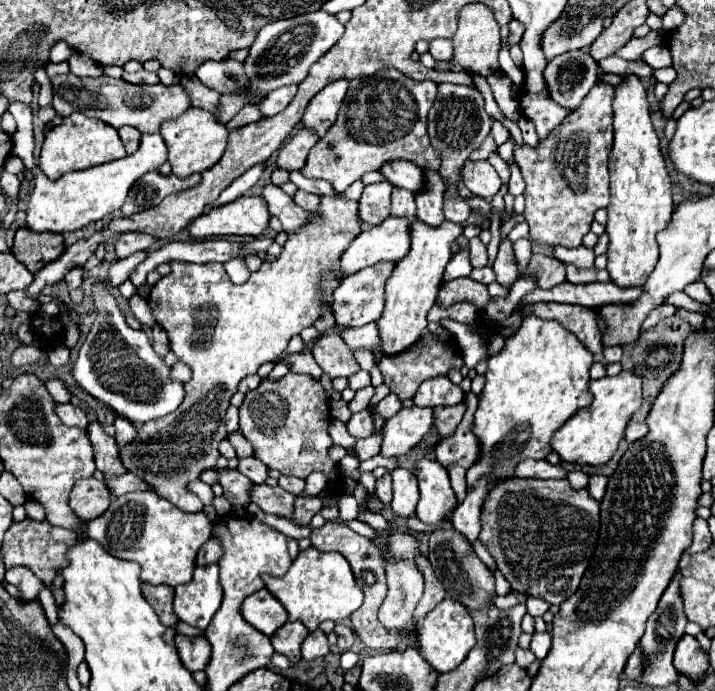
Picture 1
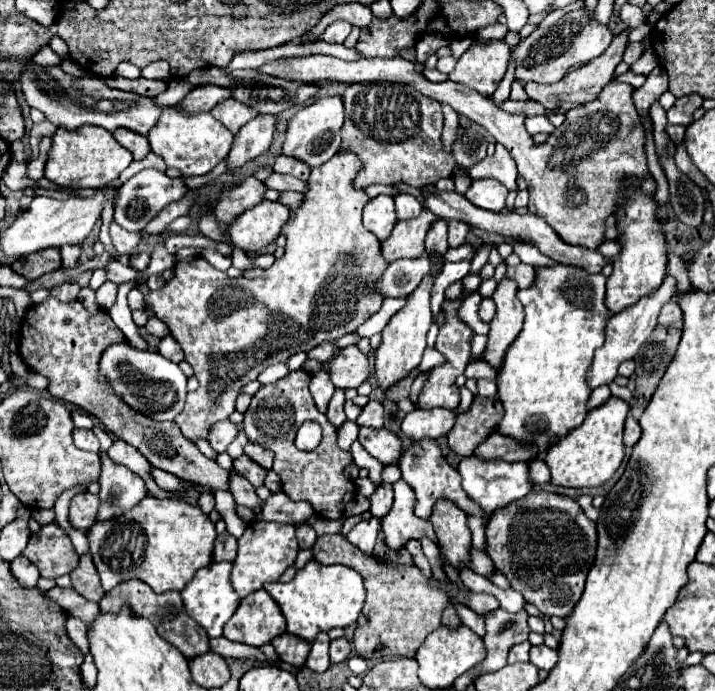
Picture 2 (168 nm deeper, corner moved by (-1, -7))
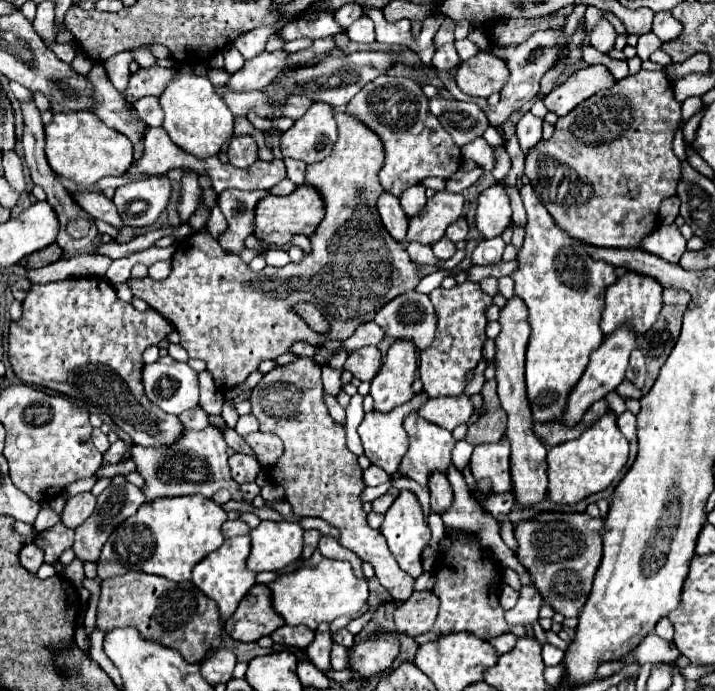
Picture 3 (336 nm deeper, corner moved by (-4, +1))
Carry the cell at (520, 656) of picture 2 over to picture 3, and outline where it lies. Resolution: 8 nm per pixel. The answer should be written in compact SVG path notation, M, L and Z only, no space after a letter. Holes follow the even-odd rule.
M501 634L501 636L497 636L497 638L491 640L491 644L495 646L495 650L497 650L499 654L509 652L509 650L515 646L515 642L517 642L517 636L515 636L515 634Z

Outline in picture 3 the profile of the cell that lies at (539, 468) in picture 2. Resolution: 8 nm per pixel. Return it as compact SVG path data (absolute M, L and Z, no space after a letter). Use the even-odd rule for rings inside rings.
M515 296L507 302L499 316L501 334L495 338L497 354L497 394L501 400L503 410L509 416L507 424L507 438L511 442L511 476L513 476L513 494L515 502L521 508L533 508L537 502L545 498L547 492L547 446L533 434L533 418L529 410L529 400L525 398L525 346L529 342L529 322L527 322L527 308Z

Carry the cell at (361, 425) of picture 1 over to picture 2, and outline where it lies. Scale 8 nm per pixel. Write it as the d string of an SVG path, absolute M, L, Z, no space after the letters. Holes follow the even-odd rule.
M360 426L358 440L384 466L386 464L392 464L400 456L400 450L402 450L400 438L396 434L392 434L390 430L386 430L386 428L374 430L374 428Z

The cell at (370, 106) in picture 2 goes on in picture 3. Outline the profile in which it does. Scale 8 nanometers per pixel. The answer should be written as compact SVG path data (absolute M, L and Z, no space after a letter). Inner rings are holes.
M379 76L351 98L347 110L379 134L385 144L385 166L379 178L387 192L401 196L409 186L419 184L427 176L447 180L461 168L463 158L459 146L453 144L439 120L429 112L427 96L423 96L417 82L397 76Z

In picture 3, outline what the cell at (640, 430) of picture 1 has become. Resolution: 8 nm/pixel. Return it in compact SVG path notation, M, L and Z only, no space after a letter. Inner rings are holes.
M629 410L625 414L621 414L621 416L617 416L617 428L621 430L621 434L627 440L633 440L635 438L635 416Z

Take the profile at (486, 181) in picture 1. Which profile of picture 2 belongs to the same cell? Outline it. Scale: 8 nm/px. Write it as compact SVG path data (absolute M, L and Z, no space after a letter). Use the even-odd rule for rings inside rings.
M482 178L482 180L472 180L466 198L484 210L494 210L502 212L504 210L504 200L508 196L508 188L498 182L496 178Z

